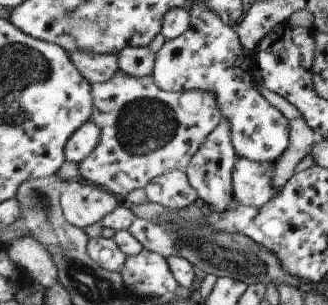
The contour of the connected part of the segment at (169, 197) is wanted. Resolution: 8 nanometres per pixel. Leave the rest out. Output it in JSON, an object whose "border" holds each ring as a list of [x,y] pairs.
{"border":[[[179,170],[159,176],[148,183],[144,191],[149,202],[174,210],[182,210],[195,203],[200,203],[199,193],[188,181],[187,173]]]}

